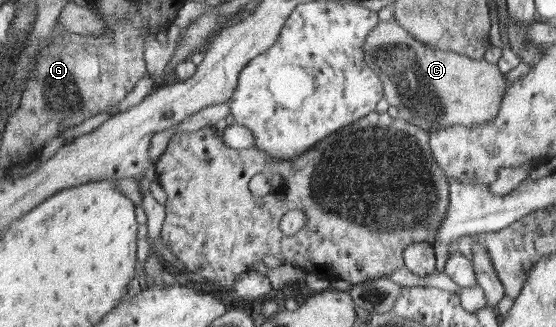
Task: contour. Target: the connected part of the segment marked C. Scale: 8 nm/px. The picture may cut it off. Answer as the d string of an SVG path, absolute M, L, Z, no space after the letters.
M397 20L381 21L377 28L369 32L365 42L365 55L367 62L384 83L385 99L390 106L400 109L399 117L428 132L439 130L440 127L447 130L447 126L455 124L479 126L495 121L499 117L503 100L510 88L509 80L499 70L497 64L490 63L485 58L477 60L449 49L431 47L419 38L415 38Z

